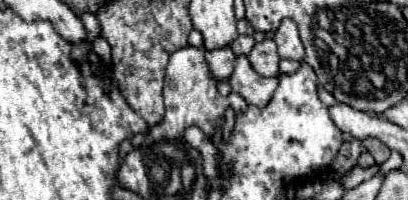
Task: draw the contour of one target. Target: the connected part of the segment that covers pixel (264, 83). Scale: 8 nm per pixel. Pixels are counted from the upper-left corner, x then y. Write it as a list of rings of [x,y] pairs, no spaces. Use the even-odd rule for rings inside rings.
[[[236,56],[234,72],[228,78],[228,82],[232,86],[232,92],[240,94],[248,104],[254,104],[254,106],[266,106],[278,86],[278,78],[260,76],[250,66],[246,56]]]

